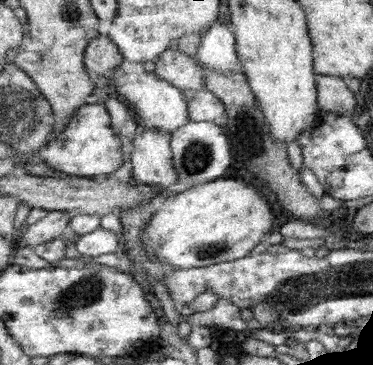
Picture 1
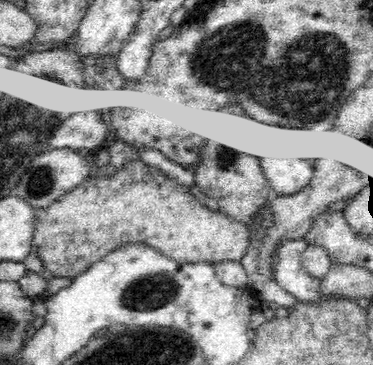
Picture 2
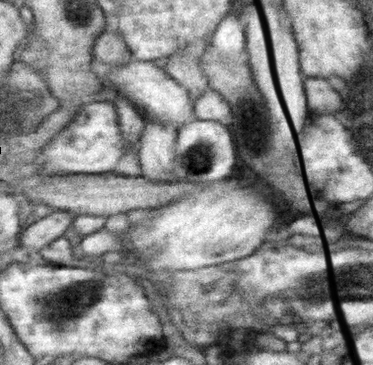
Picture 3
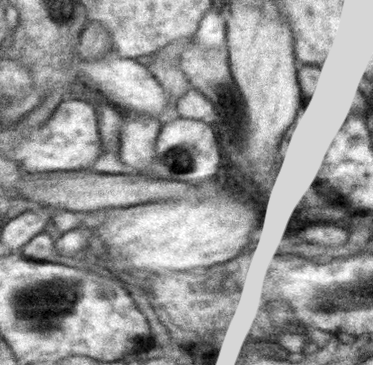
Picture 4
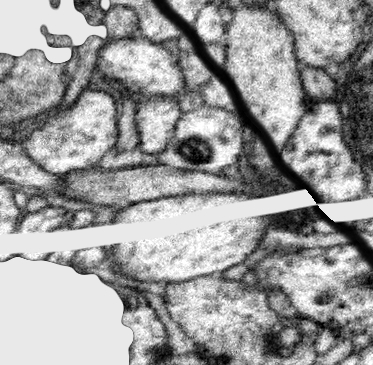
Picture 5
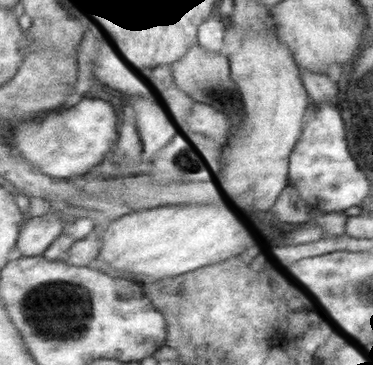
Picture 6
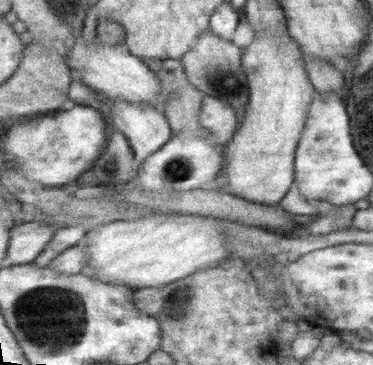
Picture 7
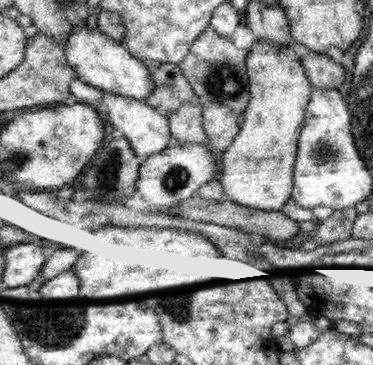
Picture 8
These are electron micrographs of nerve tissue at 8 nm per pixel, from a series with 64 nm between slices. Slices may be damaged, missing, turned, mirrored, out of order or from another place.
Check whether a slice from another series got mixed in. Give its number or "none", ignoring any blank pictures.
2

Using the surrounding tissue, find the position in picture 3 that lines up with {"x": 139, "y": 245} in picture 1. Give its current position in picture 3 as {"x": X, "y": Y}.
{"x": 145, "y": 243}

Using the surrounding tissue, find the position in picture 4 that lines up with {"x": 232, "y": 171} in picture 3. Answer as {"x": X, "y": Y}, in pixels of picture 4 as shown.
{"x": 219, "y": 169}

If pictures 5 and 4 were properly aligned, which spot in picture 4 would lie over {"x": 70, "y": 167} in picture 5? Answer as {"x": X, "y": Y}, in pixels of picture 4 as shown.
{"x": 49, "y": 169}

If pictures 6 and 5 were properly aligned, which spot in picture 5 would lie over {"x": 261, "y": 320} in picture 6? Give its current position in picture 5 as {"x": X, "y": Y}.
{"x": 259, "y": 327}

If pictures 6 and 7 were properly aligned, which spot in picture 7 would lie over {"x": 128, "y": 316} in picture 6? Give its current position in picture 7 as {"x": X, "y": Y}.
{"x": 122, "y": 321}

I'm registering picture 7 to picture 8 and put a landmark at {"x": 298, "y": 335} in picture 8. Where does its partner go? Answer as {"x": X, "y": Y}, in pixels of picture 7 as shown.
{"x": 299, "y": 343}

